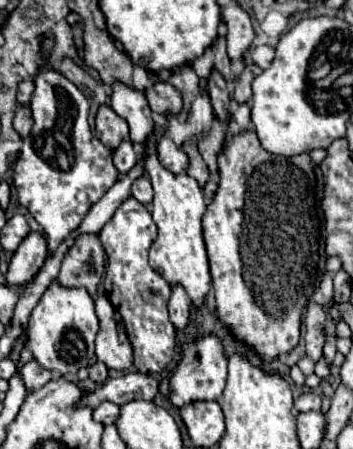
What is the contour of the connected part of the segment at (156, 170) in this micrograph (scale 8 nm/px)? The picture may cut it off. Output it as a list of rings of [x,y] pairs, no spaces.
[[[149,140],[145,148],[145,170],[153,184],[155,196],[151,204],[151,216],[159,228],[157,240],[151,244],[149,250],[149,264],[155,272],[159,272],[169,286],[183,286],[187,290],[187,296],[191,298],[191,306],[195,310],[201,310],[203,300],[209,292],[209,266],[207,266],[207,254],[201,234],[201,218],[207,210],[203,190],[199,188],[197,180],[193,180],[187,174],[173,174],[165,170],[155,154],[155,144]]]

